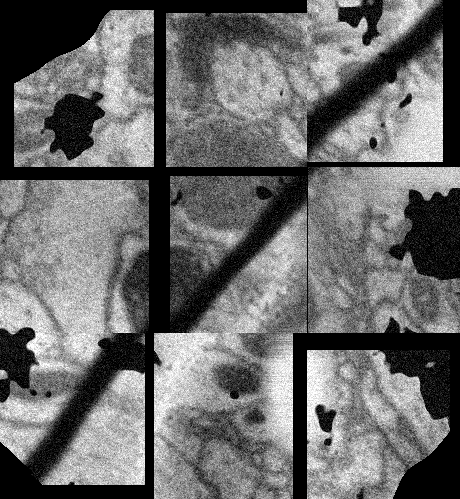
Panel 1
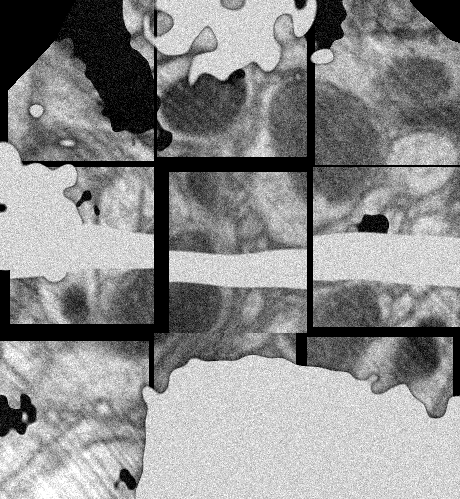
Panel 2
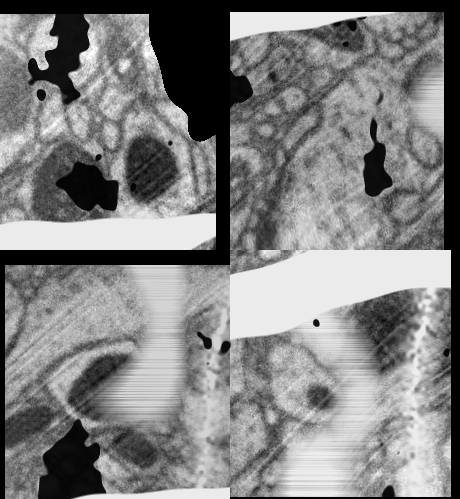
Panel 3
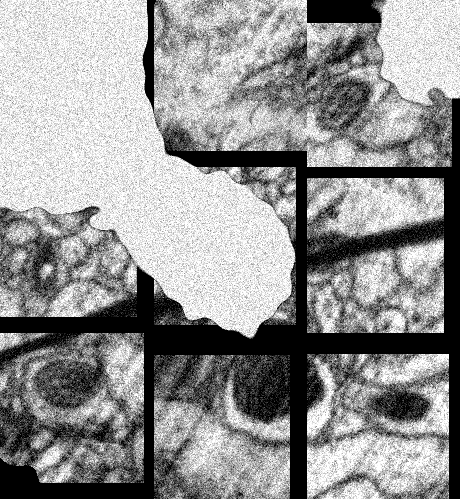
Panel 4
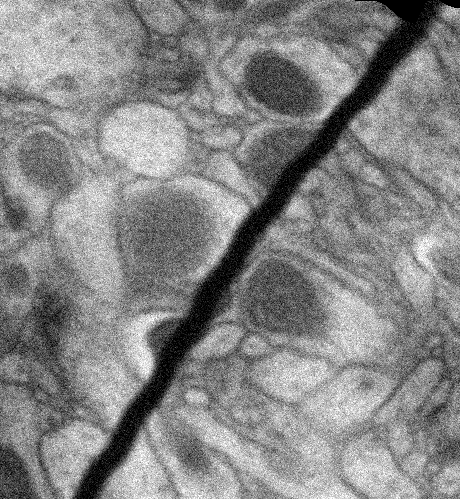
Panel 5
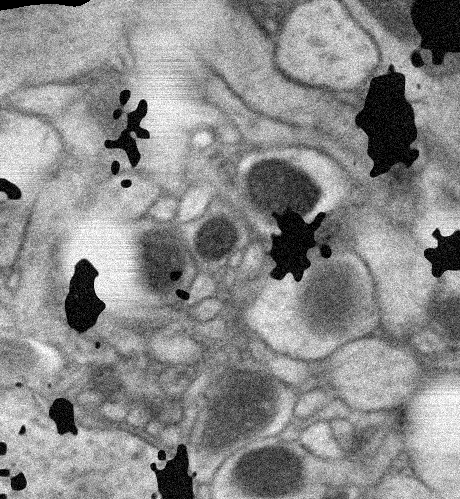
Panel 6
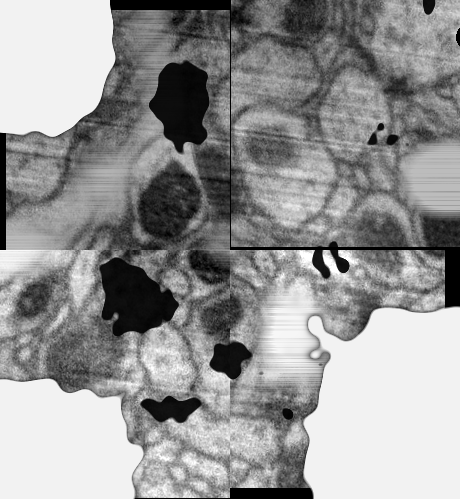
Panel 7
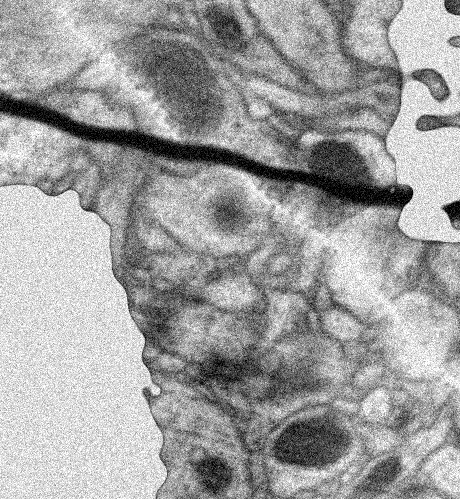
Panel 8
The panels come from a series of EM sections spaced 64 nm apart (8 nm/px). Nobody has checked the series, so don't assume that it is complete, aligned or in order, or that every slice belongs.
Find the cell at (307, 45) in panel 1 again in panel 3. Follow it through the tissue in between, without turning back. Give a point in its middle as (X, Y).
(115, 100)

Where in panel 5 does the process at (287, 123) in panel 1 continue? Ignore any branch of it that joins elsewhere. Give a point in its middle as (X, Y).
(224, 168)

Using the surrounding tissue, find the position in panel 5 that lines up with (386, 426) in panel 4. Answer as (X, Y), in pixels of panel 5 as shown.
(154, 429)

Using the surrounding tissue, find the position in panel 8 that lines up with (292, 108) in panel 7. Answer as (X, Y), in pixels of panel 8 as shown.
(427, 259)

